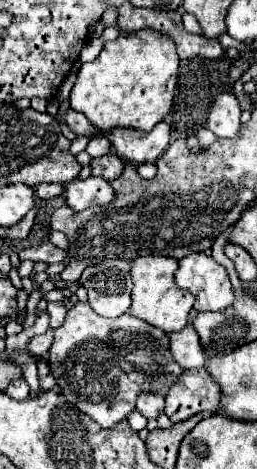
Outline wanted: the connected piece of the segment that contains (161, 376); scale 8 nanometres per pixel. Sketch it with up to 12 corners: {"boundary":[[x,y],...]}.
{"boundary":[[76,302],[48,364],[102,428],[184,372],[164,330]]}

